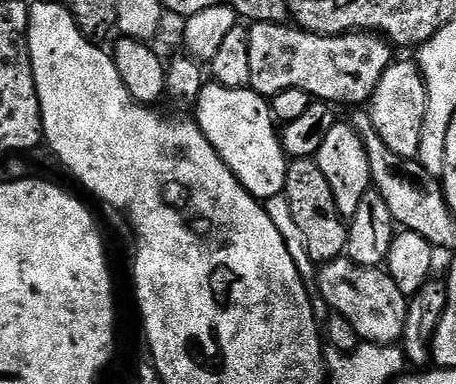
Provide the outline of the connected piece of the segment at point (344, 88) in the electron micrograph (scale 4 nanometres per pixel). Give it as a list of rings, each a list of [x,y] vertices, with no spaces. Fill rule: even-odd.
[[[254,23],[248,27],[248,36],[251,90],[265,97],[277,95],[286,89],[302,89],[302,93],[322,103],[364,105],[371,100],[374,89],[378,89],[382,73],[386,73],[386,69],[394,62],[393,44],[385,36],[371,31],[350,31],[346,35],[315,35],[288,23]]]

